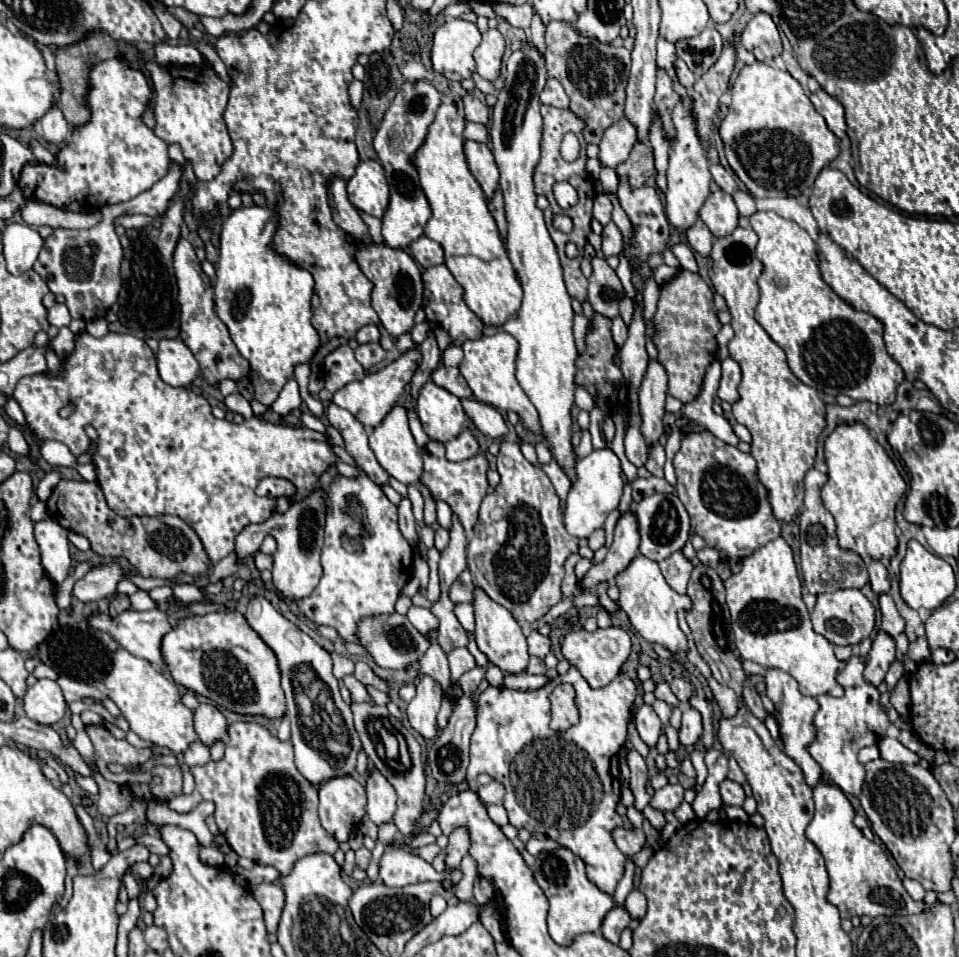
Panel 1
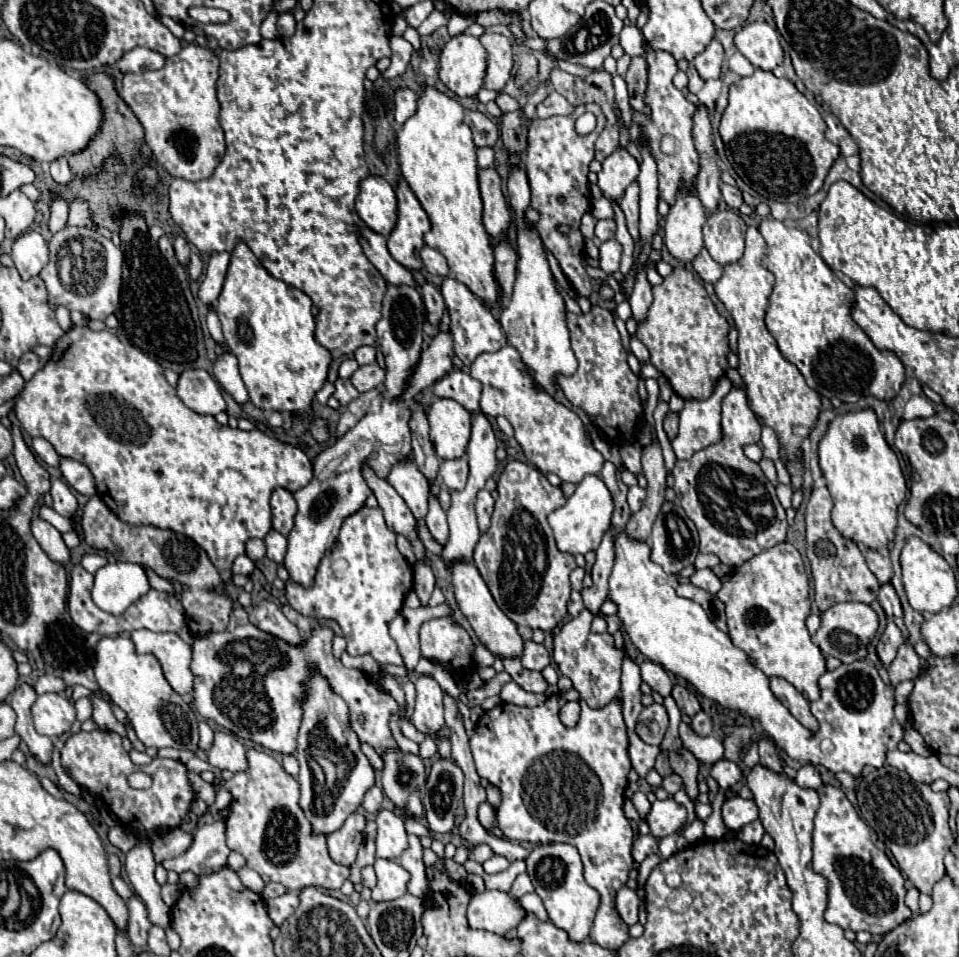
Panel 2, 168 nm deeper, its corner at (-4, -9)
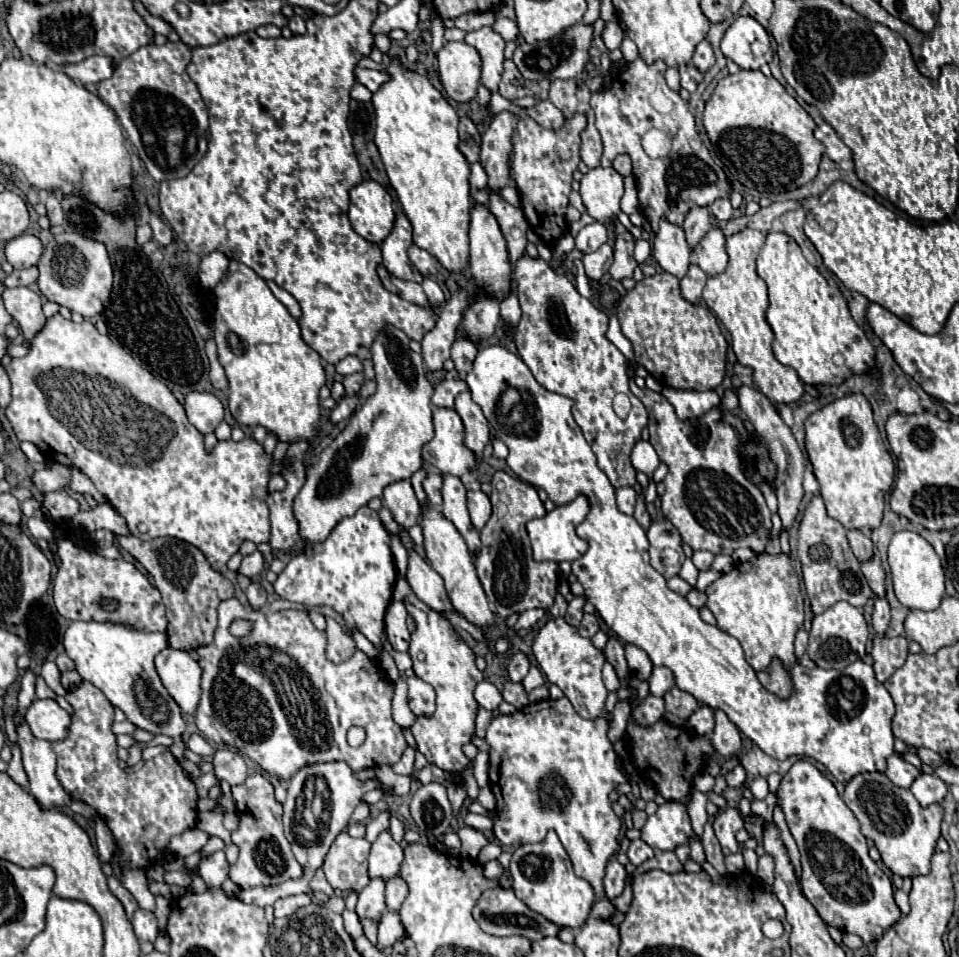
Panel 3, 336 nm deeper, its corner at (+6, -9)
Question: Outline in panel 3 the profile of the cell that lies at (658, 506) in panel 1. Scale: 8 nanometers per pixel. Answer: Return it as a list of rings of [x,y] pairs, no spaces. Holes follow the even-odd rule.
[[[653,519],[651,521],[651,527],[647,531],[647,537],[649,537],[649,555],[651,555],[651,565],[665,577],[665,579],[671,579],[675,577],[679,571],[681,571],[681,565],[685,561],[685,553],[681,549],[681,535],[677,533],[677,529],[673,527],[673,523],[669,521],[663,521],[663,519]],[[667,549],[673,549],[675,553],[679,553],[679,559],[677,563],[669,565],[663,561],[663,551]]]

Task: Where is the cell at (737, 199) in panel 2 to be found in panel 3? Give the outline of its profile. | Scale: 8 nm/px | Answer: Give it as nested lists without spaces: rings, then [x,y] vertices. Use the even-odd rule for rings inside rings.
[[[717,199],[717,201],[709,207],[709,211],[713,213],[713,217],[715,217],[717,221],[729,221],[731,215],[733,215],[733,207],[731,207],[731,203],[729,203],[727,199]]]

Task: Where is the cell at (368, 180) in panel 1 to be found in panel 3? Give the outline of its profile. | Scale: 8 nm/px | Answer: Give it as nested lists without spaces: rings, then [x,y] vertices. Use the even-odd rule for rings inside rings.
[[[363,181],[351,189],[349,219],[353,229],[369,243],[383,243],[395,223],[393,199],[375,181]]]

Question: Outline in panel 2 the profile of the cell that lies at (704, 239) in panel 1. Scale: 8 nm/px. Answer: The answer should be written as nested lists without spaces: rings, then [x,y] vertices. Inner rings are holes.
[[[703,247],[703,251],[695,257],[695,263],[693,263],[693,269],[699,273],[699,277],[703,281],[709,281],[709,283],[715,283],[721,275],[723,275],[723,267],[719,263],[715,263],[715,259],[711,259],[709,251]]]

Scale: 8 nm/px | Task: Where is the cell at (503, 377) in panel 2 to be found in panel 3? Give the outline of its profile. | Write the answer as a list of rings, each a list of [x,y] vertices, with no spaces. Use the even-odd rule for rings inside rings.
[[[501,345],[481,349],[473,363],[473,371],[467,375],[465,381],[473,393],[473,401],[483,409],[489,425],[495,429],[495,435],[509,447],[507,465],[521,481],[543,489],[557,507],[571,503],[573,499],[577,499],[577,495],[585,495],[589,499],[589,513],[585,521],[577,525],[577,535],[589,543],[589,549],[585,555],[571,563],[571,571],[583,585],[585,599],[595,605],[601,619],[621,641],[633,643],[647,651],[653,665],[669,667],[675,673],[675,683],[681,691],[691,693],[697,701],[703,701],[713,709],[725,711],[727,717],[739,727],[739,731],[747,735],[753,743],[757,743],[773,759],[787,759],[791,755],[811,757],[823,763],[829,773],[841,783],[847,783],[857,773],[865,771],[885,773],[887,757],[895,751],[891,733],[891,719],[895,715],[895,707],[885,685],[875,679],[875,671],[871,665],[855,661],[853,665],[837,671],[821,667],[807,669],[797,663],[791,669],[795,685],[789,699],[781,699],[769,693],[759,683],[753,667],[745,661],[739,641],[727,635],[725,631],[707,625],[699,617],[699,611],[691,607],[685,597],[671,591],[665,579],[651,567],[647,553],[647,535],[633,517],[617,509],[615,487],[599,469],[589,443],[585,441],[579,425],[571,415],[573,399],[543,389],[535,381],[529,367],[523,363],[523,359]],[[507,389],[515,389],[515,403],[503,399]]]

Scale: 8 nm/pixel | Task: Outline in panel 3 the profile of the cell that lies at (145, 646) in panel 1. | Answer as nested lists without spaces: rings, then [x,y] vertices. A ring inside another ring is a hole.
[[[165,647],[155,657],[155,665],[157,665],[157,673],[165,689],[175,699],[175,703],[181,707],[181,711],[187,715],[195,715],[199,697],[201,697],[199,663],[193,661],[187,651]]]

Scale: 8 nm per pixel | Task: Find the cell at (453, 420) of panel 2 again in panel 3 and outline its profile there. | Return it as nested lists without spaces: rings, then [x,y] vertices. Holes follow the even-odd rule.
[[[433,409],[435,437],[423,447],[423,459],[445,475],[463,477],[477,469],[477,457],[463,443],[465,429],[455,409]]]

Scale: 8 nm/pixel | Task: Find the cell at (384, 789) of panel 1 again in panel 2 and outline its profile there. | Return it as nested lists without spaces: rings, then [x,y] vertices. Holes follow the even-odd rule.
[[[379,809],[375,813],[377,823],[376,857],[397,859],[407,847],[407,833],[403,819],[393,809]]]

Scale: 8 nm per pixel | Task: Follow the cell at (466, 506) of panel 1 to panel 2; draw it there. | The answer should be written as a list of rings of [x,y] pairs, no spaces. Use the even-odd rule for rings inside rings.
[[[481,489],[479,495],[477,495],[477,501],[475,501],[475,511],[477,511],[477,521],[479,521],[479,531],[485,533],[487,527],[489,527],[489,521],[491,521],[491,513],[493,513],[493,497],[489,491]]]

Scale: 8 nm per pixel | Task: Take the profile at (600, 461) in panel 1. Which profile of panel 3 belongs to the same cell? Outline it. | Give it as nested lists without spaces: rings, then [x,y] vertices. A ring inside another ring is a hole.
[[[581,495],[569,505],[555,507],[551,513],[547,513],[541,519],[533,519],[527,523],[527,533],[531,539],[531,549],[533,549],[533,559],[537,561],[575,561],[587,551],[587,543],[575,535],[575,527],[585,519],[589,511],[589,501]]]

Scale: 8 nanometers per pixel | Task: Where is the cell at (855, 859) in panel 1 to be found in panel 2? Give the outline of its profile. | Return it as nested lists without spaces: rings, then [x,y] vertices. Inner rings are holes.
[[[833,785],[819,787],[821,805],[813,829],[813,869],[829,881],[829,905],[825,919],[843,929],[883,935],[913,917],[905,905],[901,871],[871,841],[871,829],[859,819],[845,793]]]

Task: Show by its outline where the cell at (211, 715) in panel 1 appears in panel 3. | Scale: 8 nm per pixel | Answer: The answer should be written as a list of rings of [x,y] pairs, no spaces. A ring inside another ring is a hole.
[[[217,749],[213,757],[213,767],[217,779],[227,781],[229,785],[241,785],[249,775],[243,757],[237,751],[229,751],[229,749]]]

